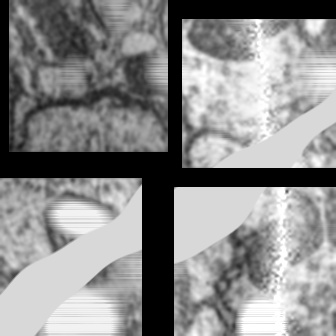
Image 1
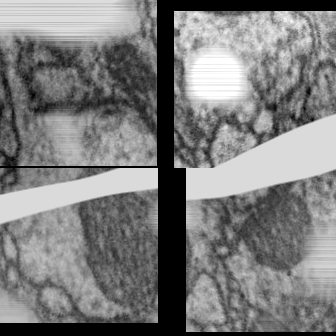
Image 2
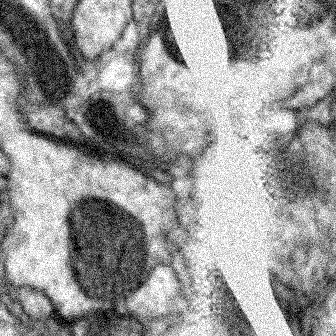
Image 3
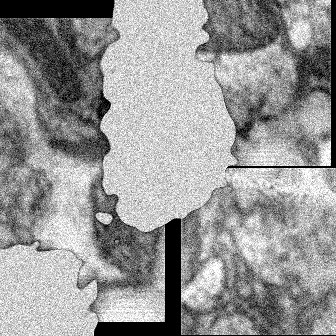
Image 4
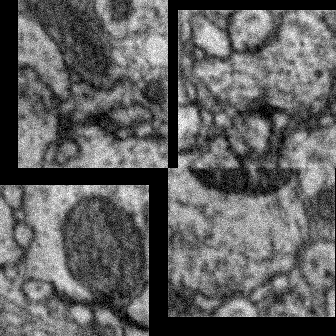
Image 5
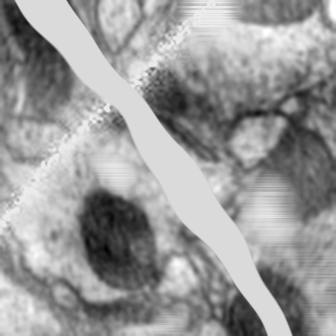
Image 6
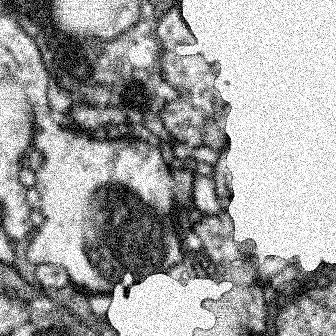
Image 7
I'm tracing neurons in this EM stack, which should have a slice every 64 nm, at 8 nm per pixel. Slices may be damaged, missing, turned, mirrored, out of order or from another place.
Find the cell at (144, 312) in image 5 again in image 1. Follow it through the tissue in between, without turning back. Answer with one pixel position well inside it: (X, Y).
(208, 331)

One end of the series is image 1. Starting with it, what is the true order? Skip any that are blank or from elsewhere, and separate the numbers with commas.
1, 6, 2, 3, 4, 7, 5

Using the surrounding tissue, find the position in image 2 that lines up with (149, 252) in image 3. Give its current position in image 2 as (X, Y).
(191, 258)

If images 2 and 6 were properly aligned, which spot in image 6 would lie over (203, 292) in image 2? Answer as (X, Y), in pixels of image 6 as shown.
(178, 277)

